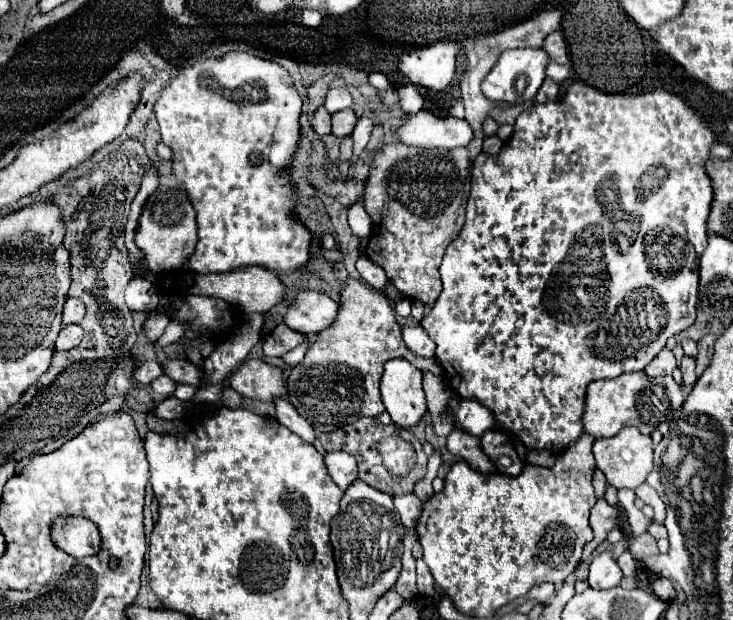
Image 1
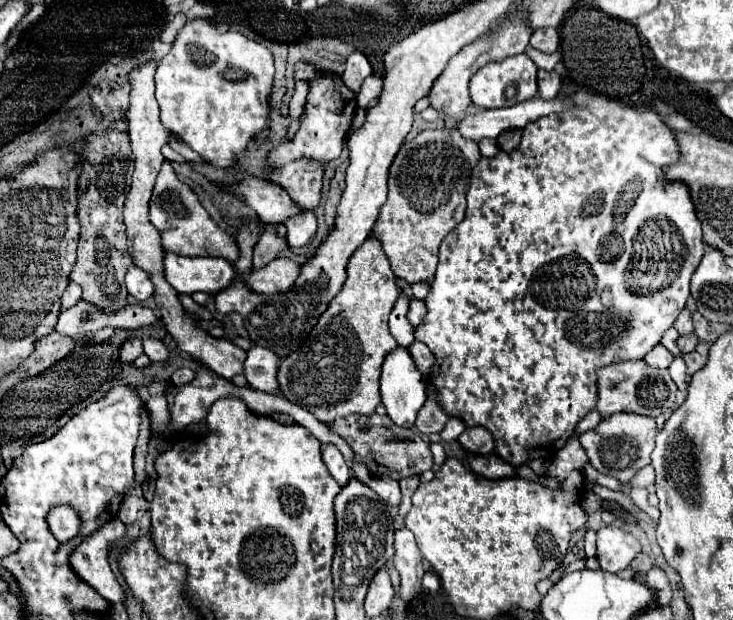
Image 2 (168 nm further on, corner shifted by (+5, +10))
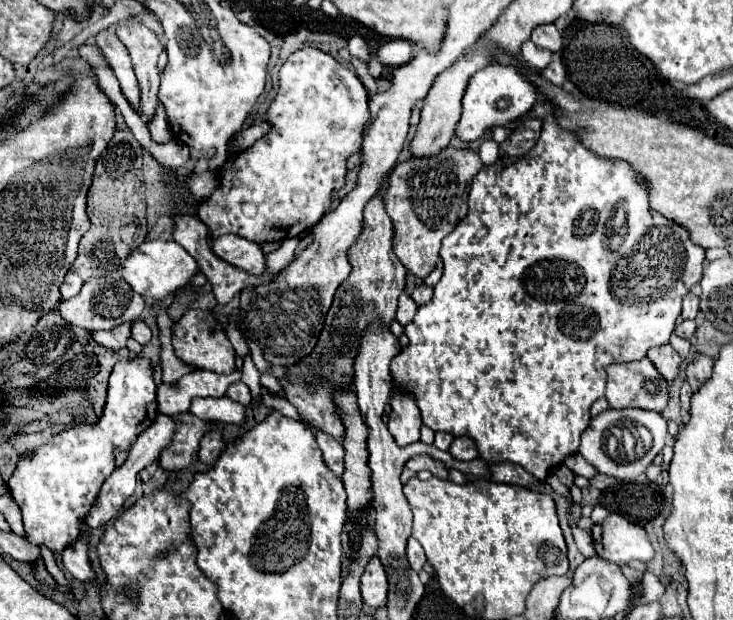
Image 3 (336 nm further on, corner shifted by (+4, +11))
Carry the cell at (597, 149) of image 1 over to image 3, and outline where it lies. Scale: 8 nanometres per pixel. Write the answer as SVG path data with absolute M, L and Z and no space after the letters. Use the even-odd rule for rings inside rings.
M556 118L542 124L540 138L536 146L516 162L498 160L498 164L484 166L472 180L468 196L468 214L458 226L442 240L442 264L444 272L436 284L436 294L430 304L420 306L414 320L404 328L410 338L408 348L394 356L390 372L398 384L414 392L418 398L418 408L422 412L422 422L434 432L450 432L460 436L470 436L478 444L478 452L486 462L514 462L530 472L536 480L544 480L548 470L562 464L570 454L578 452L580 434L590 424L590 406L594 400L604 396L602 388L602 368L612 362L632 362L642 360L646 352L654 346L668 342L674 322L682 312L682 300L690 288L702 278L706 250L696 246L674 220L660 216L660 212L650 206L650 186L634 174L634 168L626 160L610 160L598 156L584 148L576 132L564 130Z

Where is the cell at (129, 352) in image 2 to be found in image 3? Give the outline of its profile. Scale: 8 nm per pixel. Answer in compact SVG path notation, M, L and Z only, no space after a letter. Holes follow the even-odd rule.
M122 324L118 328L112 330L100 330L100 332L92 332L94 340L100 342L106 348L114 348L114 350L122 350L126 348L126 342L130 338L130 324Z

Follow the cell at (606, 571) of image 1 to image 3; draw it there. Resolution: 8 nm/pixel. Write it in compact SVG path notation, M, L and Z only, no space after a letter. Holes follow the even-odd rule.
M610 514L602 524L596 524L592 538L596 554L614 564L628 564L630 560L650 562L654 558L654 548L644 528L620 514Z

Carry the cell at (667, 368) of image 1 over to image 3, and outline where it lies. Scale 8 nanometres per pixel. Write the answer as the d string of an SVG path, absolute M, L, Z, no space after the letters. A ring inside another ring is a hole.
M664 344L664 346L658 346L658 348L650 348L648 358L654 362L656 370L658 370L668 382L672 382L672 378L678 374L680 362L682 362L682 358L678 356L678 352L676 352L670 344Z

